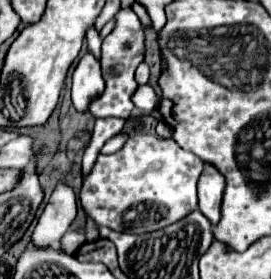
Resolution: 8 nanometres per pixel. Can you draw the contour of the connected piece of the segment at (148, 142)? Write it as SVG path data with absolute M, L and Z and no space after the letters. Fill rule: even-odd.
M131 134L125 146L109 156L99 156L91 174L85 178L81 188L81 204L89 218L99 226L107 226L117 232L147 234L179 222L197 208L197 180L205 168L205 162L195 154L183 150L173 138L165 140L151 134Z

